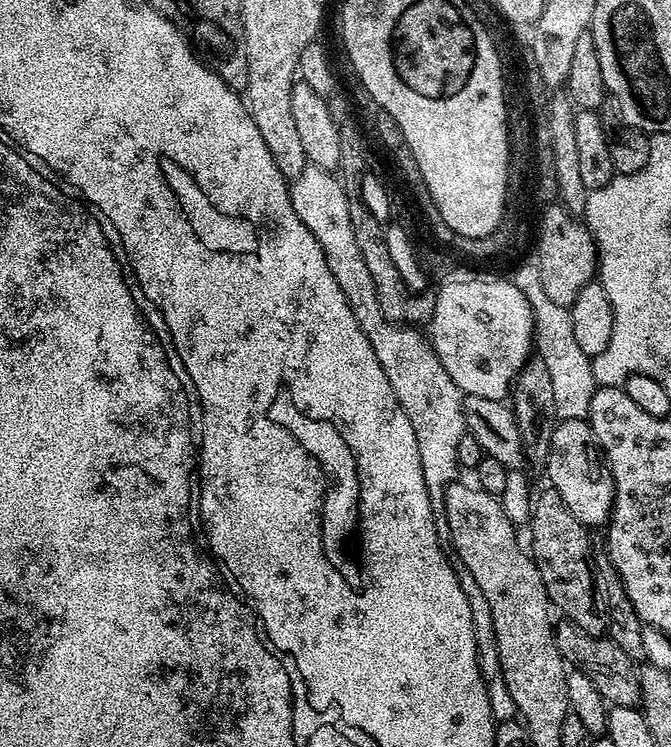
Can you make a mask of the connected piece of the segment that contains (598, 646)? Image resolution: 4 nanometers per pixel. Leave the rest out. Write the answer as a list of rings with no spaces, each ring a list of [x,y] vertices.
[[[567,622],[557,623],[555,630],[558,650],[562,654],[565,665],[585,672],[590,682],[598,686],[598,694],[602,694],[605,702],[612,706],[626,706],[627,708],[639,705],[640,683],[636,677],[638,668],[626,654],[626,650],[622,650],[622,646],[618,646],[604,636],[586,634],[578,626]]]

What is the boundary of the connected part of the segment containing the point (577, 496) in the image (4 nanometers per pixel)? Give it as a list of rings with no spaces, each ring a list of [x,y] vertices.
[[[587,419],[561,420],[552,431],[551,448],[548,451],[546,471],[547,483],[558,494],[562,494],[562,502],[566,502],[566,510],[578,518],[585,528],[603,529],[612,519],[612,507],[616,497],[616,484],[612,480],[612,472],[604,461],[600,445],[596,443],[592,427]]]

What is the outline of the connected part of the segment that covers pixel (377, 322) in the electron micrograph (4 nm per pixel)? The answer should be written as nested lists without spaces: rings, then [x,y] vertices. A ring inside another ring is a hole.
[[[308,164],[302,174],[290,182],[288,193],[294,214],[298,214],[302,226],[318,238],[318,246],[322,246],[322,254],[326,254],[330,274],[334,274],[338,286],[342,286],[342,294],[346,294],[346,302],[350,302],[354,318],[358,318],[366,338],[370,338],[370,346],[374,346],[374,354],[378,354],[378,362],[382,362],[382,370],[386,370],[386,378],[390,378],[390,386],[406,418],[410,418],[410,426],[414,426],[414,438],[418,438],[418,458],[422,458],[422,478],[426,478],[440,547],[451,549],[450,522],[446,522],[444,495],[449,486],[457,483],[456,472],[461,471],[458,442],[465,436],[466,429],[460,387],[450,378],[450,374],[446,374],[442,362],[436,357],[425,333],[424,336],[420,333],[423,331],[419,327],[395,324],[382,314],[370,282],[370,270],[366,270],[366,262],[362,262],[362,254],[358,254],[358,242],[354,242],[341,177],[329,169]]]

